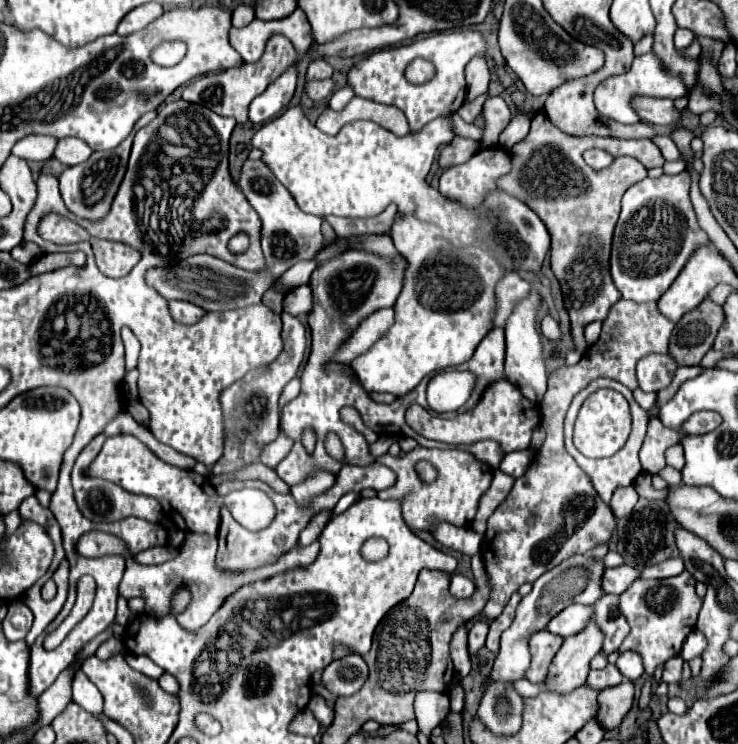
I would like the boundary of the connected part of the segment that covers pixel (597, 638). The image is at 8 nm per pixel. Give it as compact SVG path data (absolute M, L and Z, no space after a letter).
M595 617L587 623L583 631L579 631L573 637L567 637L557 651L551 667L547 681L549 691L557 693L571 693L579 685L587 681L587 675L591 671L589 663L591 659L601 653L603 649L603 633L599 631Z

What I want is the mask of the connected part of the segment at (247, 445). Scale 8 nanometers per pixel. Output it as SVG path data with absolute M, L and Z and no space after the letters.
M267 291L263 295L263 303L277 315L283 317L283 351L277 357L275 363L271 363L265 369L257 369L247 373L241 381L235 385L227 387L221 393L221 407L225 415L225 453L223 457L213 465L213 475L221 473L231 473L239 469L241 465L253 463L259 459L259 449L271 441L277 439L279 435L279 395L283 387L297 375L305 353L307 353L307 325L299 321L291 313L283 313L283 303L279 303L279 293Z

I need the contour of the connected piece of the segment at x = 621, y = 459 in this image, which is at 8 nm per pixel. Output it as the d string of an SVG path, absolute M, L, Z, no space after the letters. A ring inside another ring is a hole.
M601 377L601 379L595 379L595 381L591 381L583 391L579 391L577 395L575 395L575 399L573 399L573 403L571 403L571 409L569 409L569 413L567 413L567 423L565 423L565 445L567 445L567 451L577 459L577 465L587 473L587 477L591 479L591 485L593 485L593 489L597 491L597 495L605 501L605 503L609 503L611 501L611 497L613 497L613 493L615 493L615 489L619 489L619 487L629 487L629 485L633 485L633 481L637 479L637 475L641 473L641 463L639 463L639 449L641 449L641 445L643 445L643 439L645 439L645 431L647 431L647 411L643 411L637 403L635 403L635 399L633 399L633 395L631 395L631 391L625 387L625 385L621 385L619 381L613 381L613 379L605 379L605 377ZM601 387L609 387L609 389L617 389L619 393L623 393L623 397L629 401L629 405L631 405L631 415L633 415L633 429L631 429L631 435L629 435L629 441L623 445L623 449L619 449L613 457L605 457L605 459L589 459L589 457L585 457L585 455L581 455L579 453L579 449L573 445L573 425L575 425L575 419L577 419L577 413L579 413L579 407L581 407L581 399L587 399L587 395L589 393L593 393L593 391L597 391L597 389L601 389Z

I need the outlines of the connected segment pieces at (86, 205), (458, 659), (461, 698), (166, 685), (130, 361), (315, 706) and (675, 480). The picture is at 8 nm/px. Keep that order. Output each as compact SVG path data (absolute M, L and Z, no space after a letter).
M133 133L113 151L95 151L89 161L68 167L58 178L59 189L65 207L81 217L81 219L91 219L91 221L99 221L107 215L107 211L111 209L113 197L119 191L119 185L123 181L125 169L127 169L127 159L129 159L129 151L131 151L131 141L133 141Z
M461 625L451 639L451 659L459 673L459 679L465 679L471 671L471 657L467 651L467 627Z
M453 687L451 689L451 711L461 711L465 703L465 689L463 687Z
M163 673L163 675L159 677L159 685L161 685L161 689L165 689L165 691L169 691L169 693L173 693L173 695L179 691L177 679L175 679L173 675L169 675L169 673Z
M127 327L121 331L121 337L123 337L123 343L125 343L125 371L129 373L131 369L137 367L137 357L139 357L141 345L139 345L137 337Z
M313 695L307 707L313 711L313 715L319 719L319 723L321 723L323 727L327 727L327 725L333 723L333 707L331 707L323 697Z
M665 467L665 469L659 473L659 477L663 477L669 487L675 487L675 485L681 483L681 471L677 471L677 469L673 469L673 467Z

